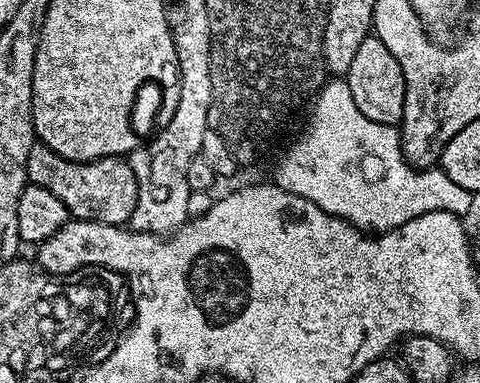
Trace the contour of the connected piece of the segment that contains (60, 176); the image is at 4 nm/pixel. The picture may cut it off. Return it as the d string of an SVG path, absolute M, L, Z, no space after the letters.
M35 141L28 152L26 177L33 185L48 188L64 208L68 208L71 219L83 222L99 222L109 226L126 226L136 206L136 176L125 157L101 158L91 162L64 160L43 142Z

